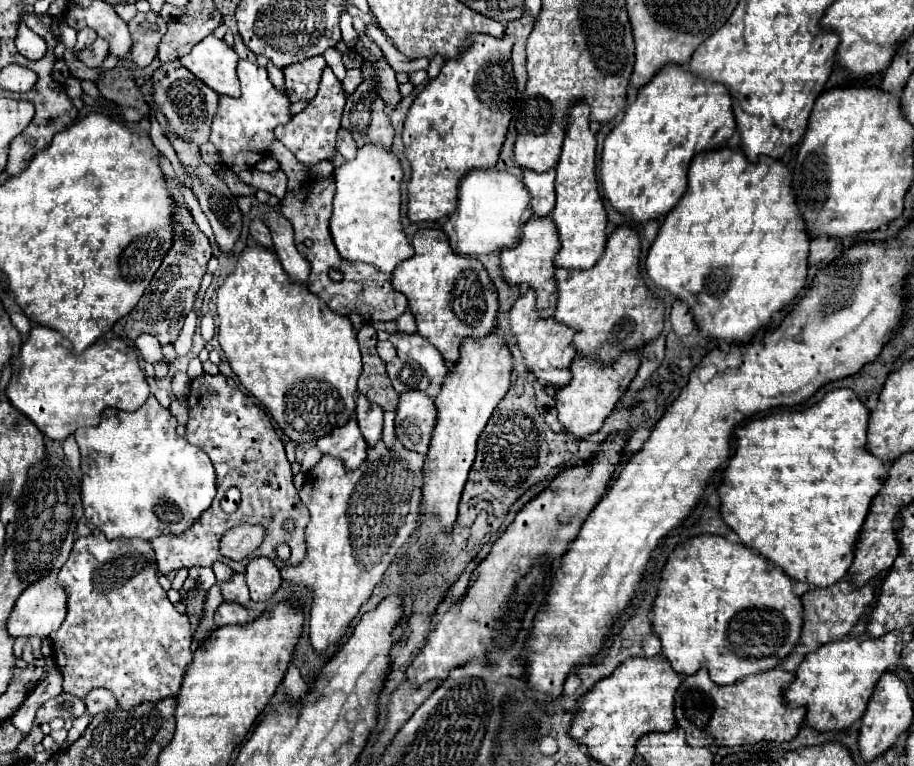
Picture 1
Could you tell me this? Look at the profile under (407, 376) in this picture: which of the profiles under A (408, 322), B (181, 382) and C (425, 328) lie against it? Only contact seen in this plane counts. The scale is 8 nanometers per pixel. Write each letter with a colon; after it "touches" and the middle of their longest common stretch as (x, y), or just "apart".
A: apart
B: apart
C: apart

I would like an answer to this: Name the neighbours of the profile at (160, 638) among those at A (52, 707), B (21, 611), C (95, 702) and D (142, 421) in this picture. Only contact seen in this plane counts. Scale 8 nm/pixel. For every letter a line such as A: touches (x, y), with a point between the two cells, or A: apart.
A: touches (73, 695)
B: touches (66, 603)
C: touches (107, 691)
D: touches (119, 537)

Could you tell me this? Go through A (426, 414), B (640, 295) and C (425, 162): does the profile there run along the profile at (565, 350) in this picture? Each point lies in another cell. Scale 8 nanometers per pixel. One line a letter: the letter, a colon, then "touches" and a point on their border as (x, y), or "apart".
A: apart
B: touches (572, 328)
C: apart

